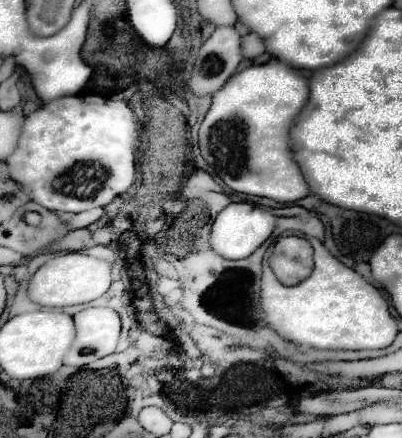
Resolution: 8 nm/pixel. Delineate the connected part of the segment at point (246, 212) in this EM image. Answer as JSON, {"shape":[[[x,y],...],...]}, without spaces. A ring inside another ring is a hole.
{"shape":[[[231,203],[217,215],[217,219],[213,223],[211,247],[225,259],[245,259],[273,235],[277,219],[279,219],[277,215],[257,207],[253,203]]]}

